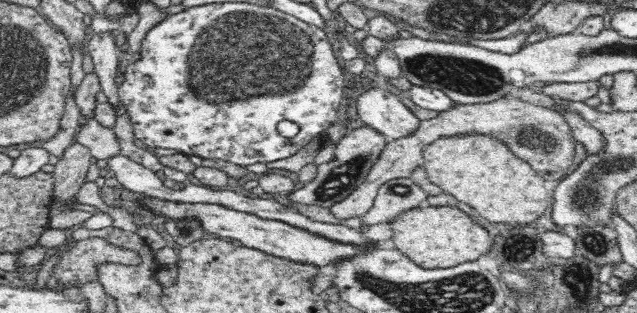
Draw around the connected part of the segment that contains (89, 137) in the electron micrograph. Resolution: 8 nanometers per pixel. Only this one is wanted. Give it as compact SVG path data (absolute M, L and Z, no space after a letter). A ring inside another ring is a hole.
M96 119L81 122L74 141L83 144L97 160L120 155L118 137L112 128L102 126Z

